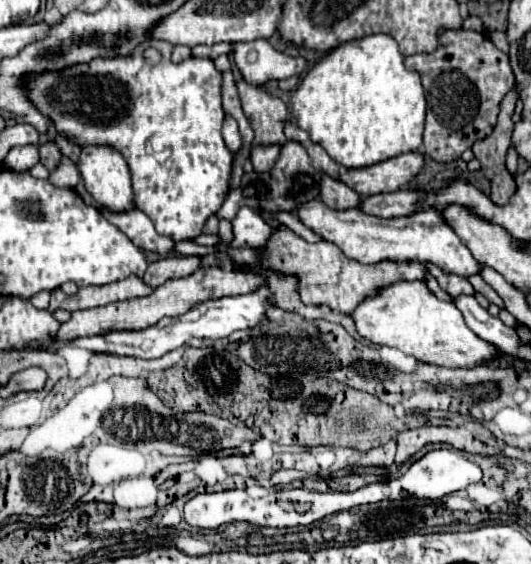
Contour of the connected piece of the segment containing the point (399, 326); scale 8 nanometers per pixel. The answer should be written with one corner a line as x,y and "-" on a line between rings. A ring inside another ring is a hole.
399,281
379,297
369,297
351,315
357,331
377,345
401,349
405,355
417,357
421,363
433,363
443,367
477,367
497,357
497,347
479,335
475,335
461,315
461,311
449,303
437,299
423,281

